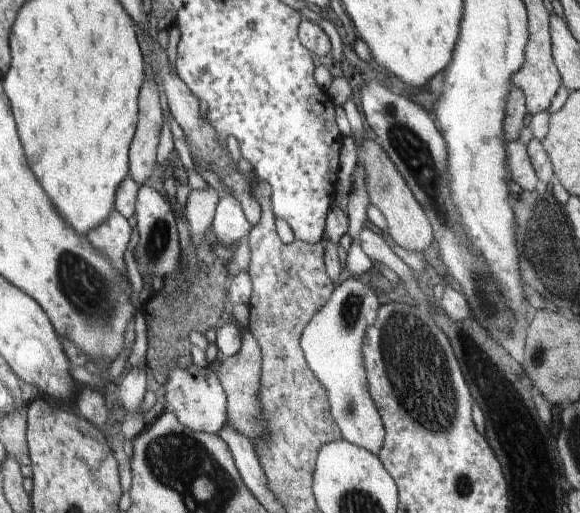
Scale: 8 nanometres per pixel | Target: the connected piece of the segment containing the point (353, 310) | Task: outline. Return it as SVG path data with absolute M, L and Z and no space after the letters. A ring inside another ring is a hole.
M344 276L328 302L312 316L310 324L304 328L300 336L300 348L304 352L304 360L308 368L314 372L316 380L320 380L322 388L328 394L330 414L340 428L342 440L372 452L374 456L384 446L384 426L374 408L374 402L368 394L366 372L362 362L362 338L368 326L374 324L378 316L380 302L376 300L376 290L366 284L364 278Z

